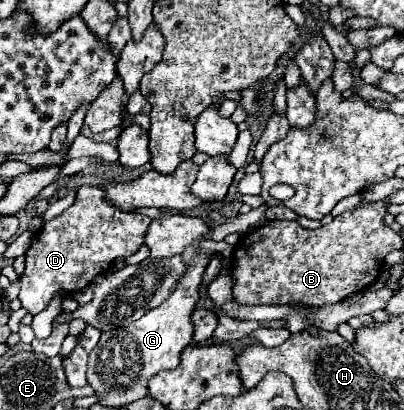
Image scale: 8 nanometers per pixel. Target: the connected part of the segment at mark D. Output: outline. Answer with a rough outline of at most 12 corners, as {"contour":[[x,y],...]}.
{"contour":[[101,188],[45,222],[19,290],[37,314],[141,248],[149,222]]}

